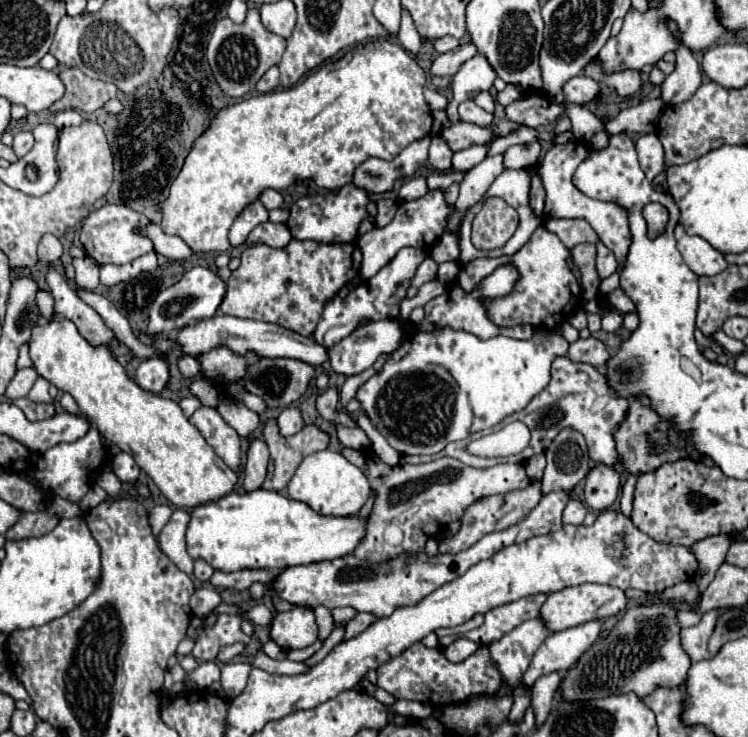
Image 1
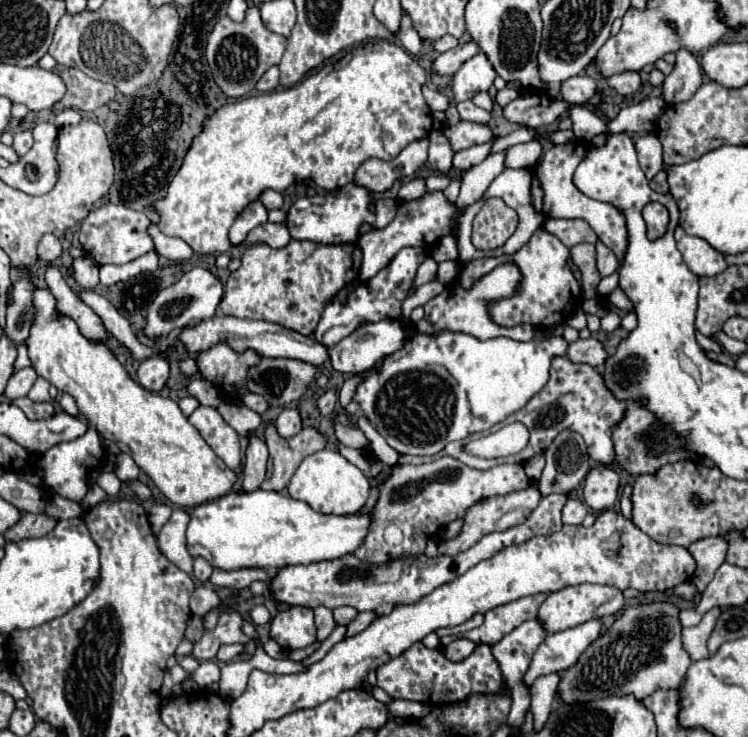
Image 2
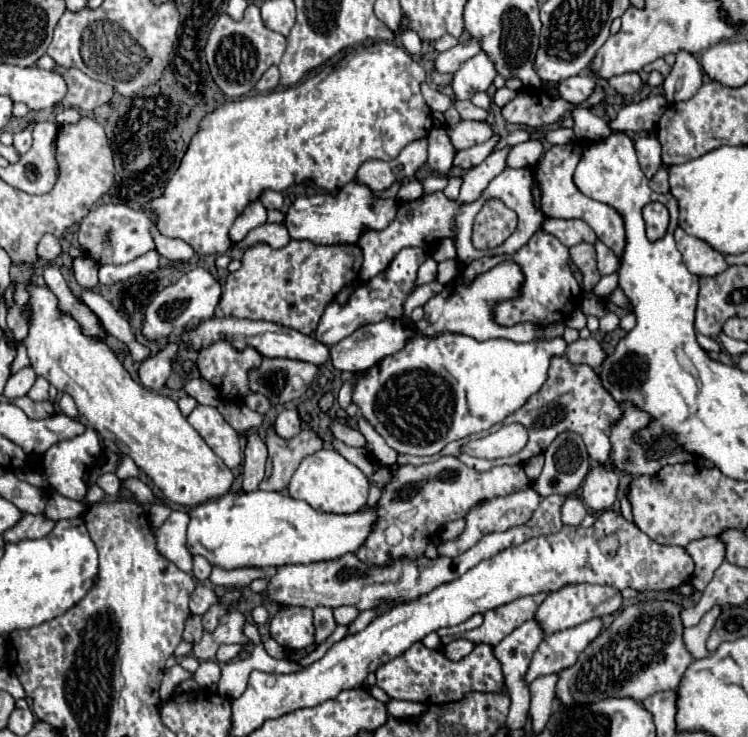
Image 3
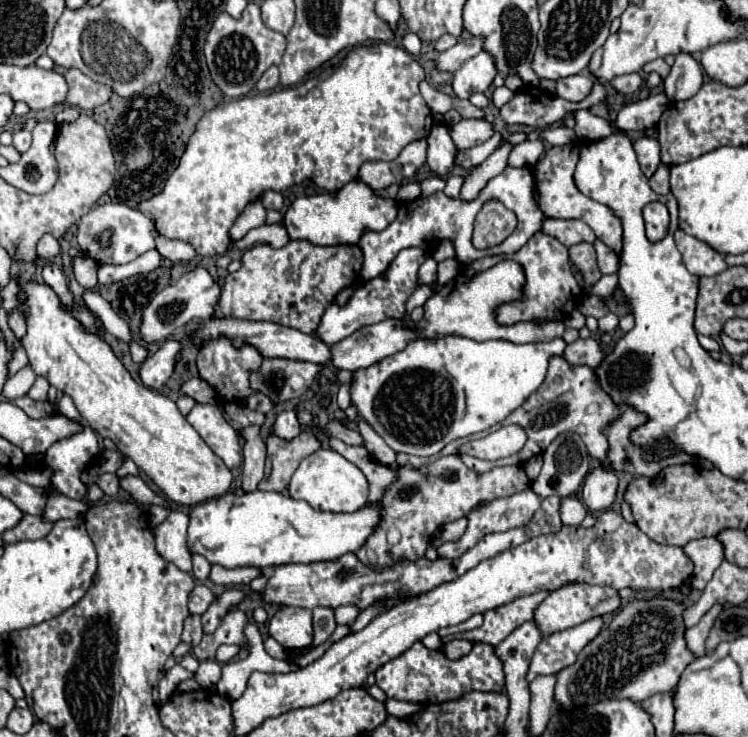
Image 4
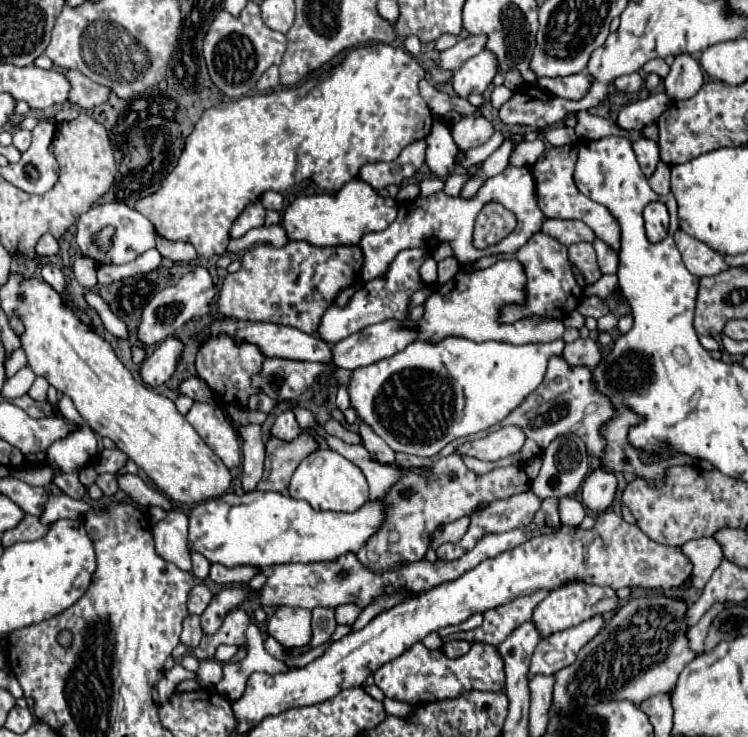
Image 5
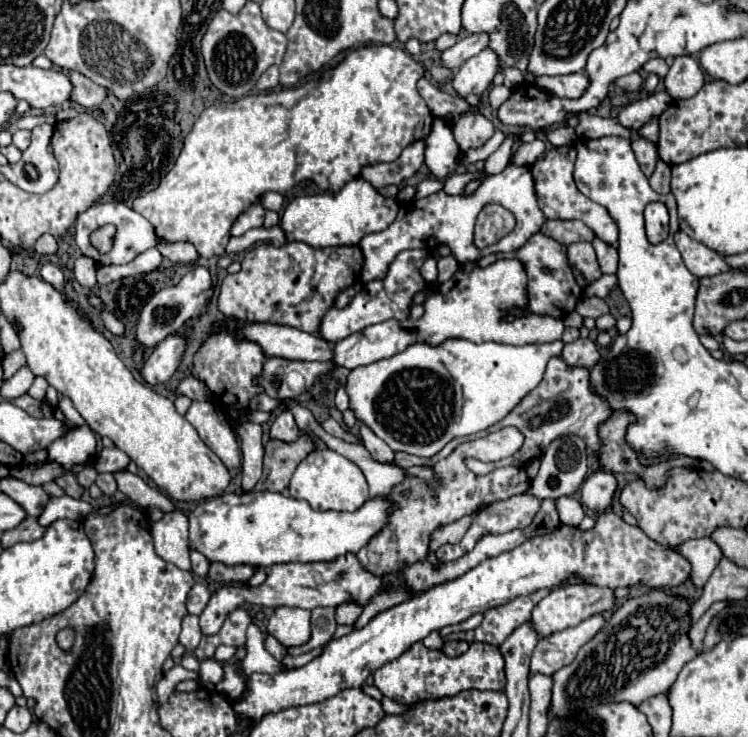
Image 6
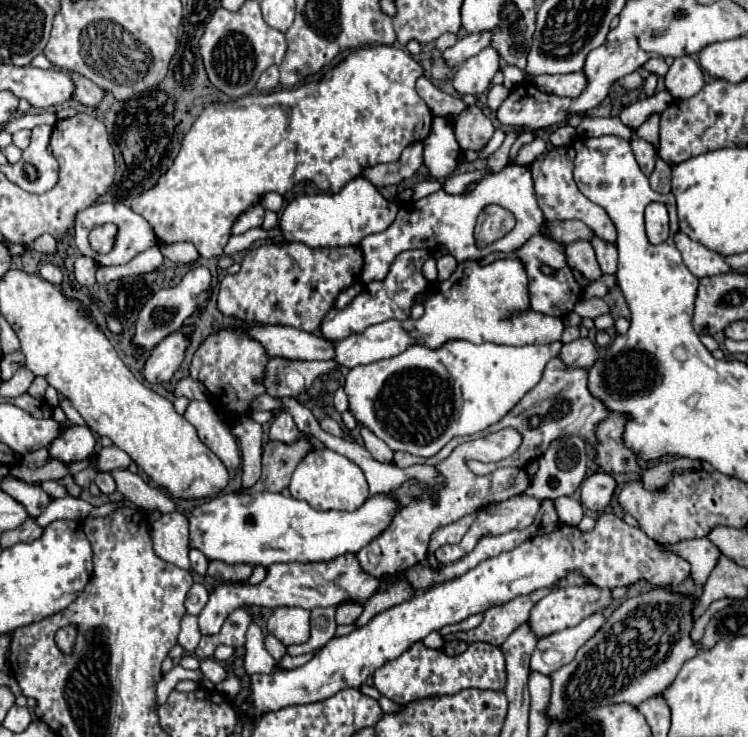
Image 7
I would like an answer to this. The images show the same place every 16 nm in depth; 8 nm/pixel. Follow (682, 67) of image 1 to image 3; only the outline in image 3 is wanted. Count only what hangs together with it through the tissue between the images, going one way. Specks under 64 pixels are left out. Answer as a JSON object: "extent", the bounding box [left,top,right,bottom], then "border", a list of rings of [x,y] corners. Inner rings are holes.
{"extent":[662,50,702,104],"border":[[[680,50],[676,54],[672,74],[668,74],[662,84],[664,98],[670,104],[690,100],[698,92],[700,86],[702,86],[702,68],[698,60],[690,52]]]}

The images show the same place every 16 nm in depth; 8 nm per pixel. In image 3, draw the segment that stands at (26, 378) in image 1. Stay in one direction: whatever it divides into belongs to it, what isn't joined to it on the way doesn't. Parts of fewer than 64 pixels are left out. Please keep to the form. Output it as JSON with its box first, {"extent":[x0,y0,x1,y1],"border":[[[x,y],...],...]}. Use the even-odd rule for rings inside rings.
{"extent":[4,368,36,400],"border":[[[22,368],[18,370],[16,374],[10,376],[6,388],[4,388],[4,396],[10,398],[10,400],[16,400],[16,398],[22,398],[28,394],[28,390],[32,388],[36,380],[36,372],[32,368]]]}

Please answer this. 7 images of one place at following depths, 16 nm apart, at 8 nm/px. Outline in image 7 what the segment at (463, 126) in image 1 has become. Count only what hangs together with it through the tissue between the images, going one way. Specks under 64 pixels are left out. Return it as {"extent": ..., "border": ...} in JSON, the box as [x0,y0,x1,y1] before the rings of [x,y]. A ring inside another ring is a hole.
{"extent":[454,106,494,150],"border":[[[470,106],[466,112],[458,116],[454,124],[454,134],[462,150],[478,150],[492,138],[494,126],[480,112],[478,106]]]}

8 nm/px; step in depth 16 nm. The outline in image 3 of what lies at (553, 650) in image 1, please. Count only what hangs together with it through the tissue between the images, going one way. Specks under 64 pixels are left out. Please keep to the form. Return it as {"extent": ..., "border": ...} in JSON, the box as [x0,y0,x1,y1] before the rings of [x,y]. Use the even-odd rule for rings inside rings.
{"extent":[526,620,602,684],"border":[[[588,620],[584,624],[578,624],[574,628],[554,632],[542,640],[538,650],[534,652],[534,658],[530,662],[530,668],[526,672],[526,682],[532,684],[542,674],[558,674],[566,668],[570,668],[580,652],[598,638],[602,630],[602,620]]]}

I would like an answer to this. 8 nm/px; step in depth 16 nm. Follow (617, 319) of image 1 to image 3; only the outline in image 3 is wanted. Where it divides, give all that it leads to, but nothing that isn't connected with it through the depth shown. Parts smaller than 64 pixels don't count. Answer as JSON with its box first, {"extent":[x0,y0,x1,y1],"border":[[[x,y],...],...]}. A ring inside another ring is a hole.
{"extent":[600,312,620,332],"border":[[[608,312],[602,320],[600,320],[600,330],[602,332],[612,332],[620,326],[620,318],[614,314],[614,312]]]}

